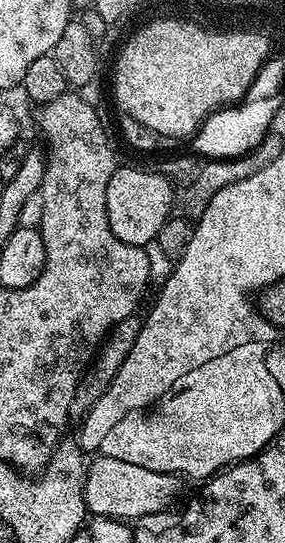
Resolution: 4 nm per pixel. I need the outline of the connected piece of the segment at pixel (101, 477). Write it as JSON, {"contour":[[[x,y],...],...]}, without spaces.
{"contour":[[[98,455],[85,470],[84,502],[93,516],[110,517],[125,523],[135,522],[146,515],[163,513],[176,497],[177,474],[147,469],[125,460]]]}

